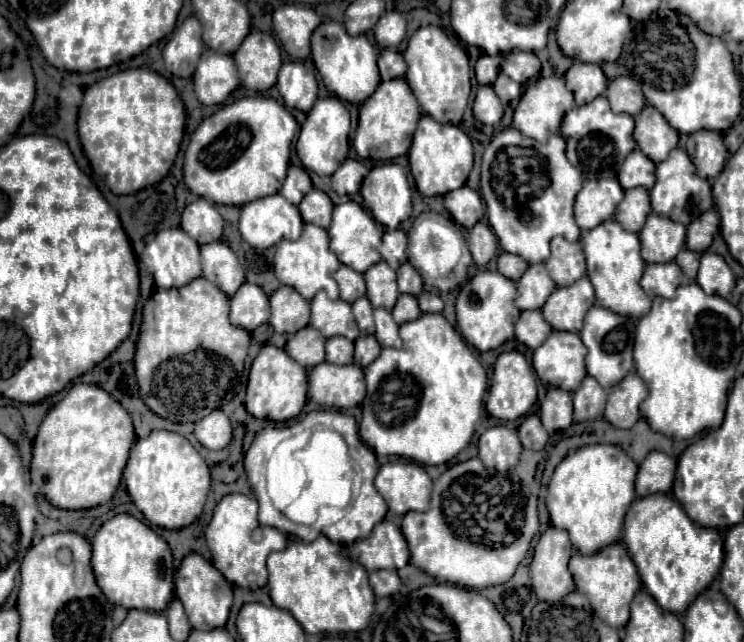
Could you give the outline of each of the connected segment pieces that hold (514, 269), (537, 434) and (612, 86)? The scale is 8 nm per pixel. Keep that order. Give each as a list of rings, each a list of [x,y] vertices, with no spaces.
[[[502,253],[502,255],[498,257],[498,271],[500,271],[504,277],[512,279],[512,281],[518,281],[518,279],[524,275],[526,269],[528,269],[528,263],[526,263],[522,257],[518,257],[518,255]]]
[[[538,415],[526,417],[522,421],[522,425],[518,427],[518,435],[520,435],[520,441],[522,441],[524,449],[532,449],[532,451],[540,451],[548,441],[548,433],[542,427]]]
[[[616,77],[608,83],[606,97],[614,113],[628,113],[638,115],[640,109],[646,105],[644,95],[640,93],[640,83],[632,77]]]

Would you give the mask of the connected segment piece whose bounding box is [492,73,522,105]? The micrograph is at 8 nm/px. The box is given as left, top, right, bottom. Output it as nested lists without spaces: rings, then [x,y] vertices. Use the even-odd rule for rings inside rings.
[[[500,73],[498,75],[498,79],[494,81],[494,91],[496,91],[496,95],[500,97],[500,101],[504,103],[504,105],[508,105],[512,99],[516,99],[516,97],[520,97],[520,93],[522,93],[522,87],[520,85],[516,85],[516,81],[512,81],[510,77],[506,77],[504,73]]]

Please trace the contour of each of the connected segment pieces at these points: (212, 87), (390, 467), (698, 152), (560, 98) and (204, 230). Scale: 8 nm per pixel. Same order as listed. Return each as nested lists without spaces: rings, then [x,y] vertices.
[[[206,51],[194,73],[194,91],[202,105],[220,105],[238,87],[240,79],[230,55]]]
[[[392,461],[380,467],[376,489],[386,499],[388,507],[396,515],[408,511],[428,511],[432,479],[422,465],[410,461]]]
[[[700,131],[688,135],[686,151],[692,157],[692,163],[698,167],[700,177],[704,179],[718,177],[728,157],[722,133],[712,133],[712,131]]]
[[[540,77],[532,85],[526,87],[516,111],[514,111],[514,123],[512,127],[524,133],[524,137],[532,137],[536,141],[548,141],[550,135],[560,131],[562,117],[568,109],[574,107],[574,97],[566,89],[562,77]]]
[[[198,199],[190,203],[182,213],[180,227],[200,245],[218,241],[222,237],[224,221],[216,211],[214,203],[208,199]]]

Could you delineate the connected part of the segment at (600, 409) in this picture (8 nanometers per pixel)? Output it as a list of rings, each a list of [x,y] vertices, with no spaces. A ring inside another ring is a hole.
[[[586,377],[572,393],[574,399],[574,421],[594,421],[600,419],[604,413],[604,401],[608,399],[606,389],[594,377]]]

